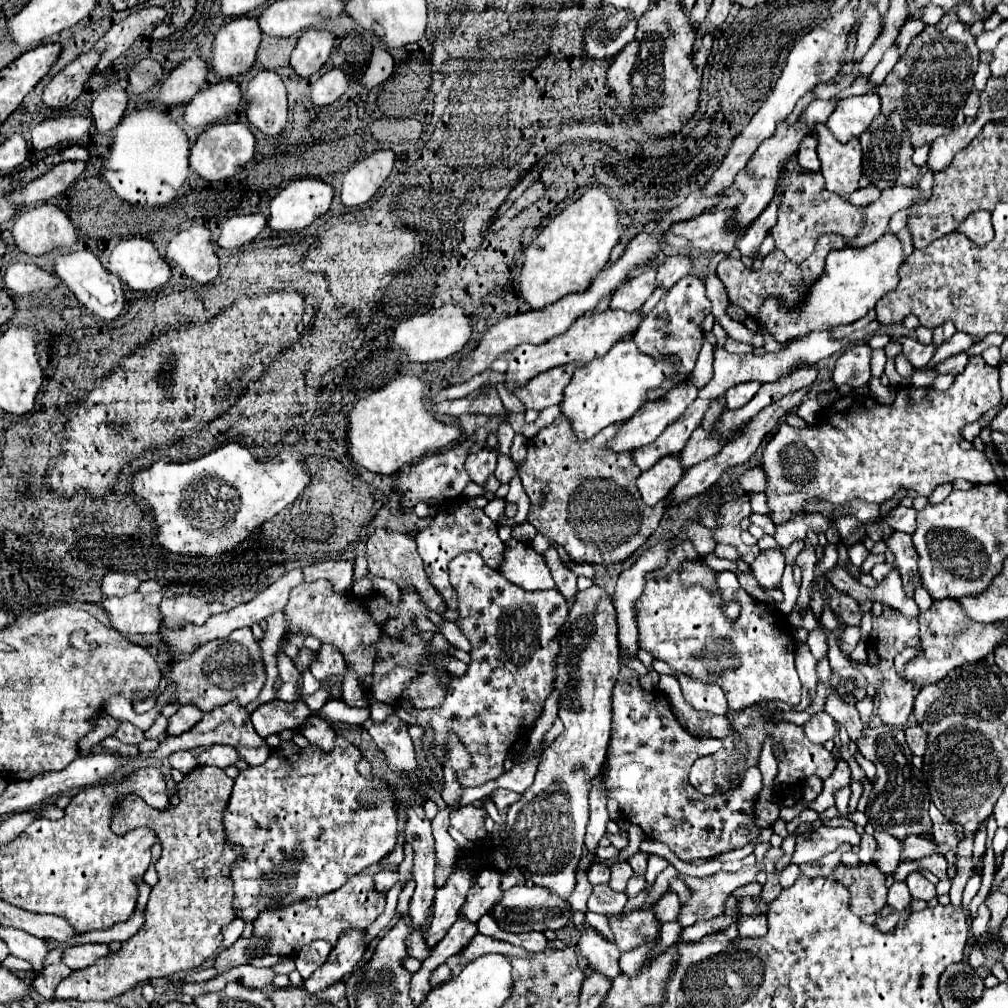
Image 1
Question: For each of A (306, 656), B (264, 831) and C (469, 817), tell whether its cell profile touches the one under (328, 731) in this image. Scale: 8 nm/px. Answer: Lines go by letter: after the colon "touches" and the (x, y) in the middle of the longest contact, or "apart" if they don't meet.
A: apart
B: touches (330, 750)
C: apart

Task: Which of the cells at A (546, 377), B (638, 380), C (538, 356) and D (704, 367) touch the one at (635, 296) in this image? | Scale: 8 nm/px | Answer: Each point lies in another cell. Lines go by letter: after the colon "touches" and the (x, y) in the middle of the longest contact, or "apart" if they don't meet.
A: apart
B: apart
C: touches (623, 309)
D: apart

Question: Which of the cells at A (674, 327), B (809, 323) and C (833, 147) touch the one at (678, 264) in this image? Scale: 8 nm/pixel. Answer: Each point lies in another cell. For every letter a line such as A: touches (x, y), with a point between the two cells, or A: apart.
A: touches (678, 280)
B: apart
C: apart

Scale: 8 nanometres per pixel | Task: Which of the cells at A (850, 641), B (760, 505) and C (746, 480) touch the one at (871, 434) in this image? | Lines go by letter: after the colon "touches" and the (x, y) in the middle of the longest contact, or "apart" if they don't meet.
A: apart
B: touches (766, 502)
C: touches (765, 477)

